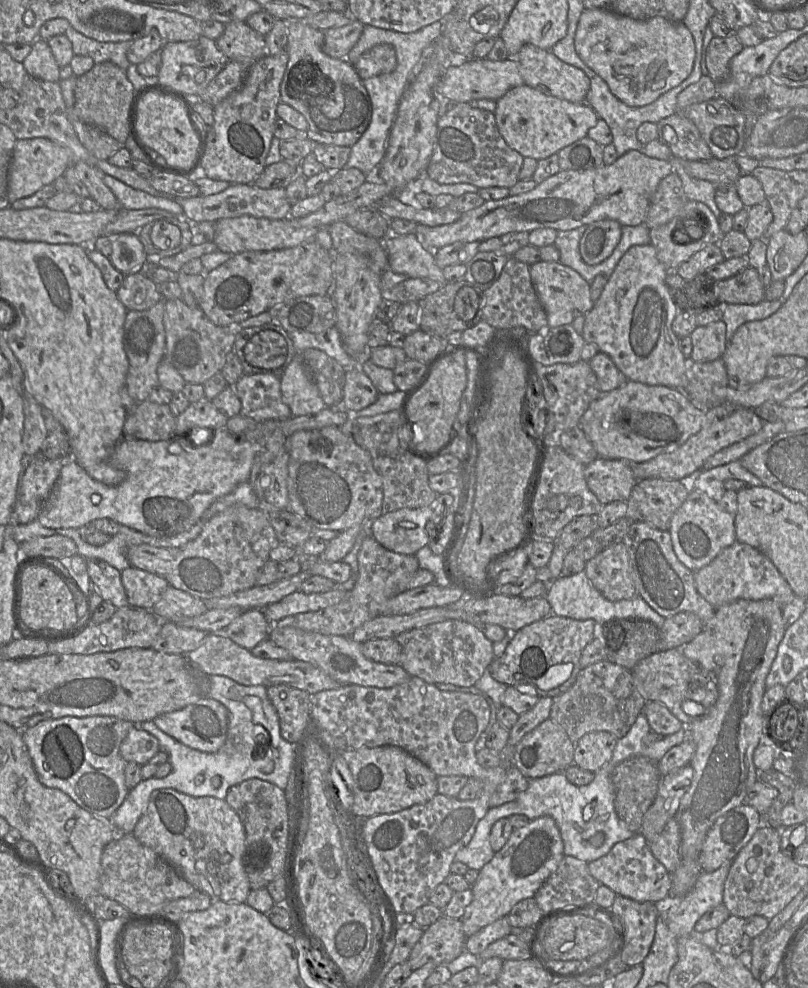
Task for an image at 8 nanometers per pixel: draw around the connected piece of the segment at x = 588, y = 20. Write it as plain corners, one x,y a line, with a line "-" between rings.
584,9
575,34
575,50
581,60
608,85
623,103
641,107
681,84
692,72
695,61
694,38
683,22
673,22
661,16
635,20
603,9

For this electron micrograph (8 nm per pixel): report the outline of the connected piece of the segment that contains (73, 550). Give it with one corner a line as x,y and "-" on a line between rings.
63,535
34,537
19,545
19,558
43,557
68,560
78,554
75,542

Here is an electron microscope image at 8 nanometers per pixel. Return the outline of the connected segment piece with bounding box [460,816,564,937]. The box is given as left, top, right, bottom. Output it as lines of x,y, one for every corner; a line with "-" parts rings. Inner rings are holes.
542,816
522,828
514,829
506,844
479,870
475,883
470,887
473,899
460,918
465,936
469,937
499,918
506,917
521,900
533,898
563,857
563,840
552,817

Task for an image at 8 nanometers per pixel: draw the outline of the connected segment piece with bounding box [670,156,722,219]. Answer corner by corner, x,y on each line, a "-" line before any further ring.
672,156
670,161
672,170
677,173
682,181
683,190
689,200
695,200
706,204
719,219
722,212
715,202
715,187
709,181
690,176
682,167
681,162
686,159

